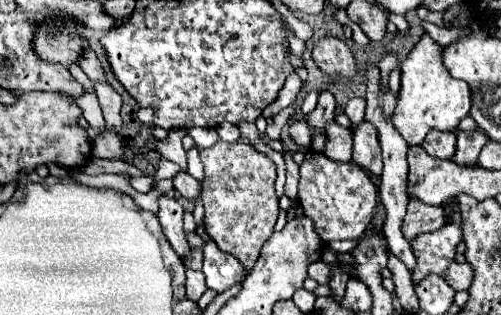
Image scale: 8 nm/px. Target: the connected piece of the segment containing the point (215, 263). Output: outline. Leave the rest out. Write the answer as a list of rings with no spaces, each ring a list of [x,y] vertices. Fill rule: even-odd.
[[[206,242],[204,246],[204,268],[206,284],[214,292],[224,292],[234,284],[242,284],[246,278],[246,268],[234,260],[228,252],[222,252],[214,242]]]

